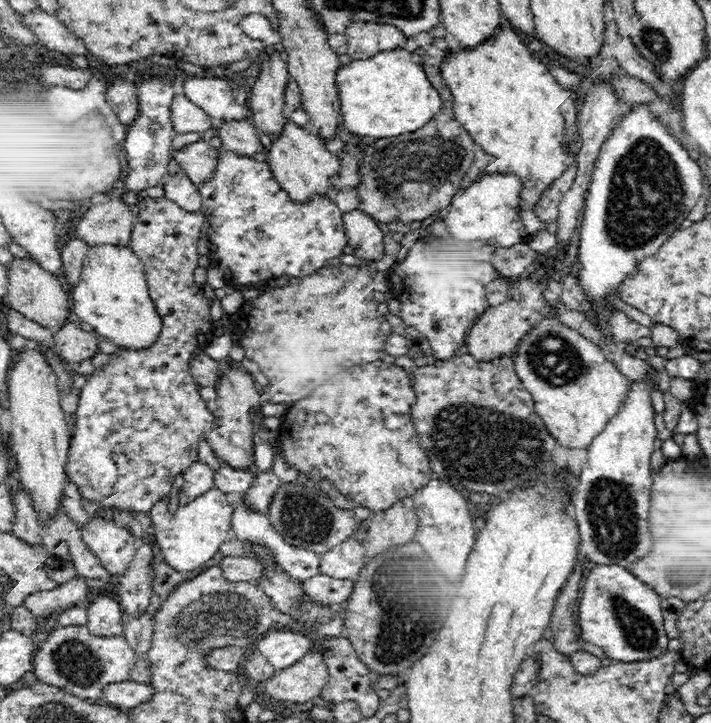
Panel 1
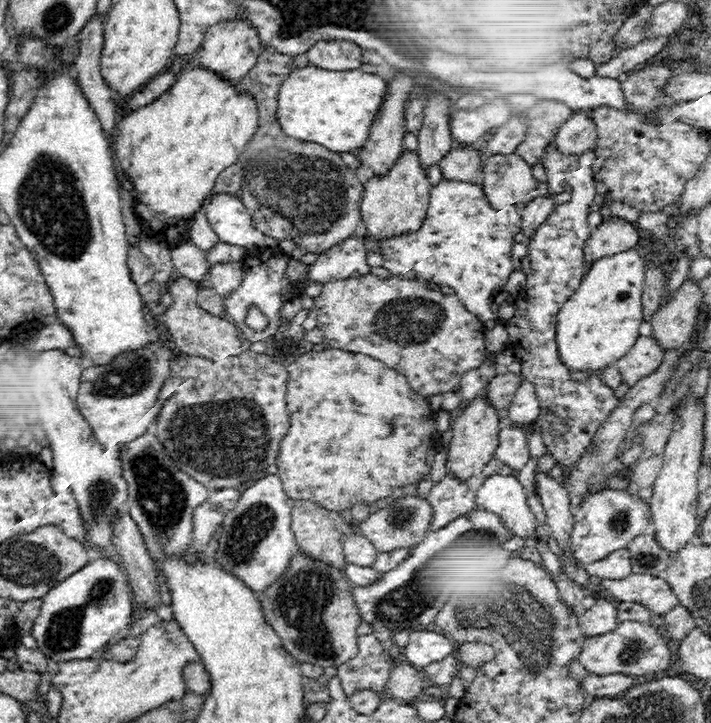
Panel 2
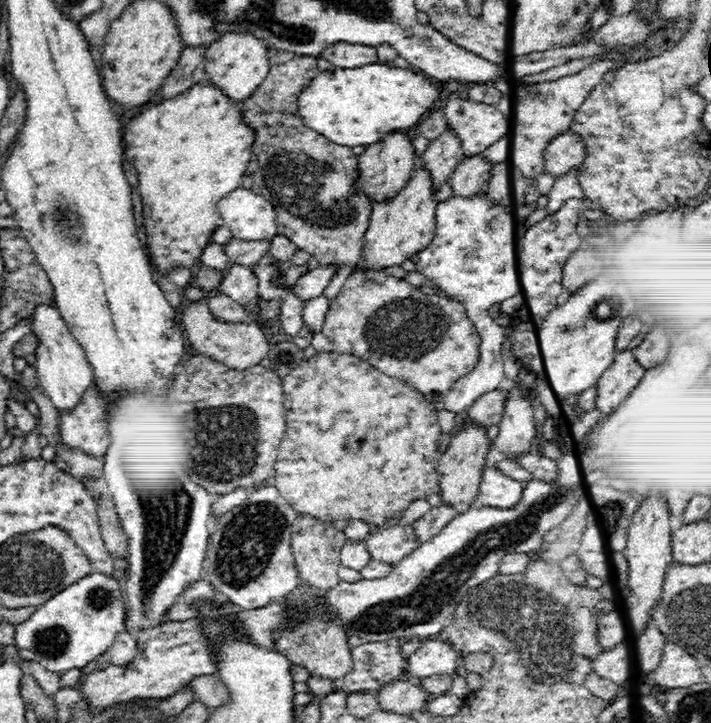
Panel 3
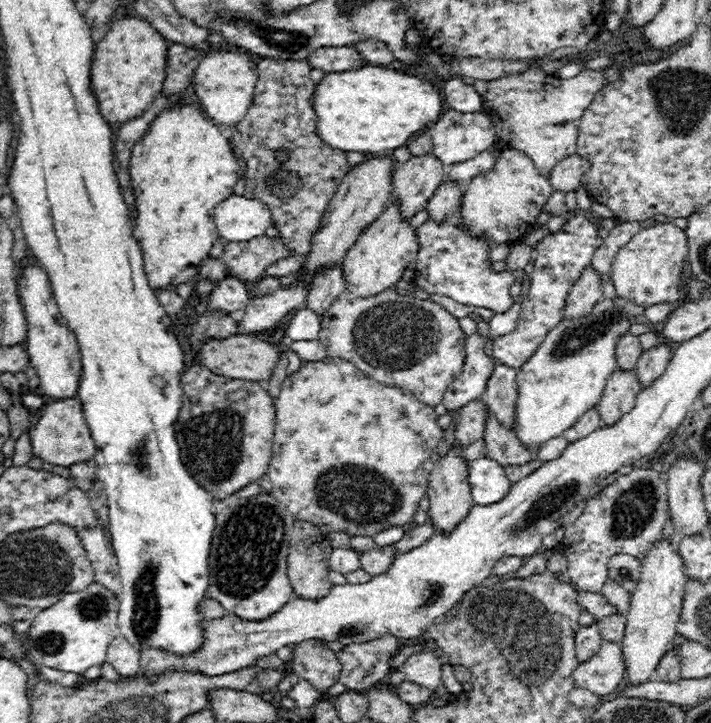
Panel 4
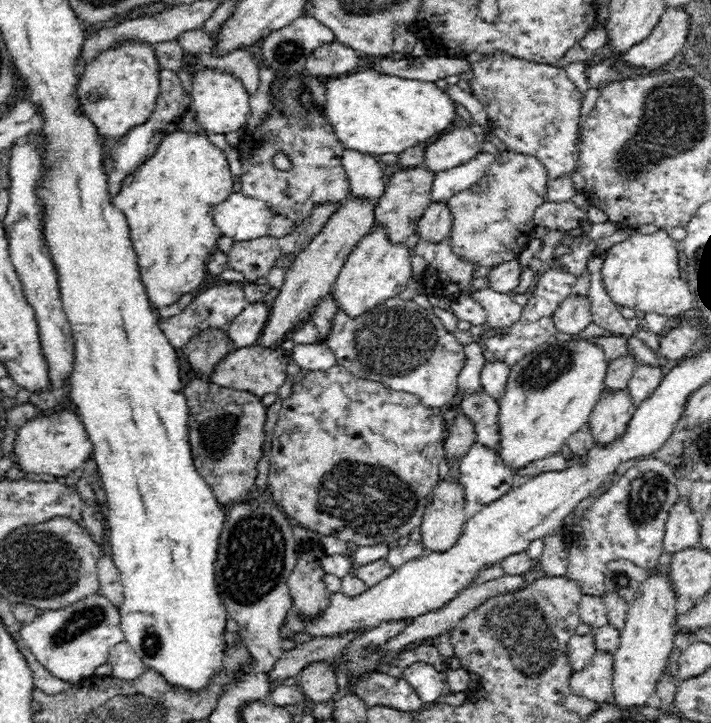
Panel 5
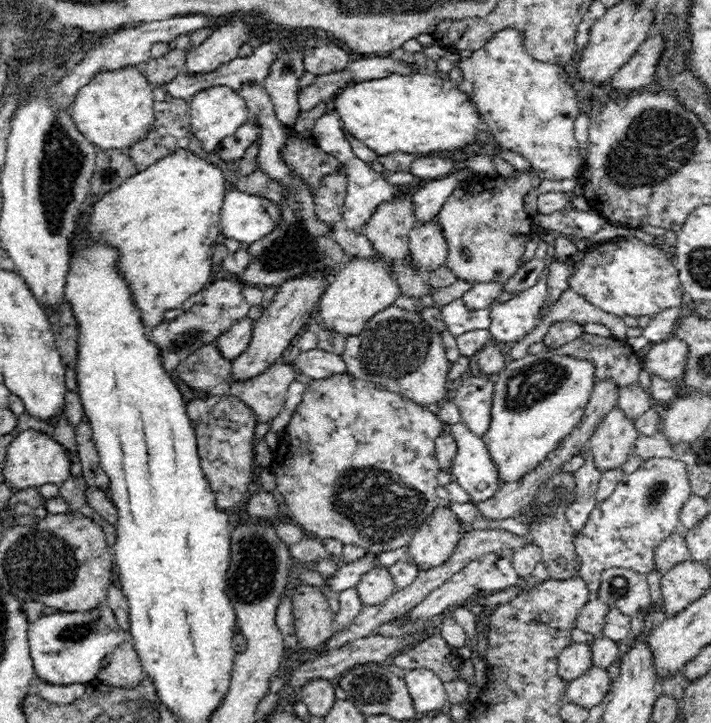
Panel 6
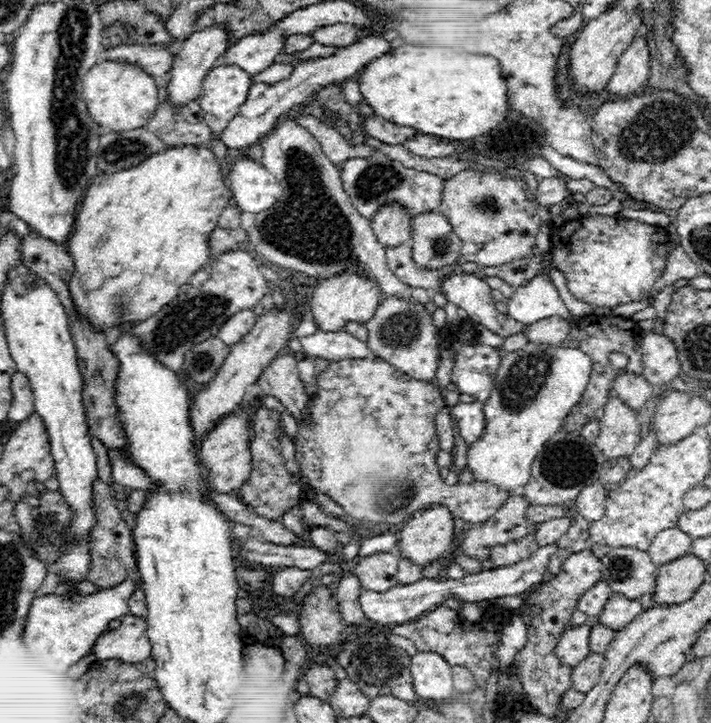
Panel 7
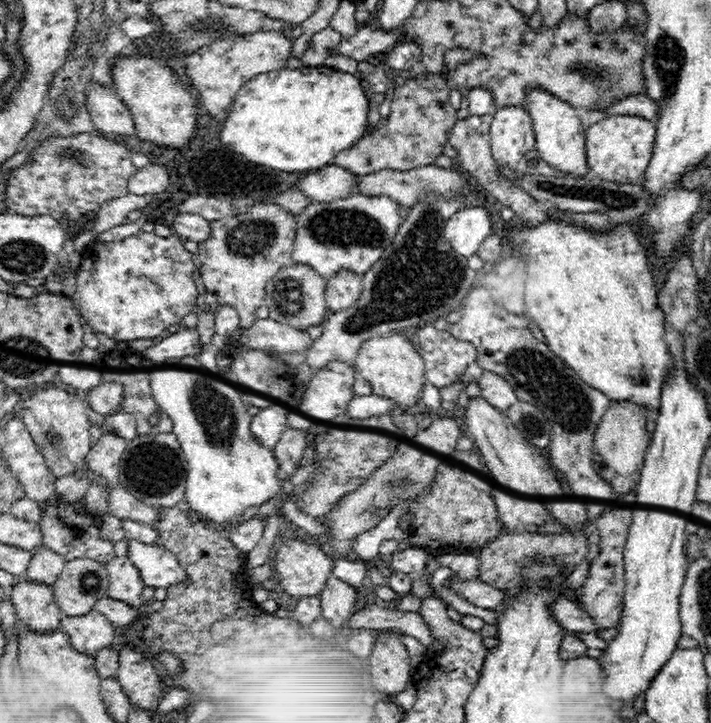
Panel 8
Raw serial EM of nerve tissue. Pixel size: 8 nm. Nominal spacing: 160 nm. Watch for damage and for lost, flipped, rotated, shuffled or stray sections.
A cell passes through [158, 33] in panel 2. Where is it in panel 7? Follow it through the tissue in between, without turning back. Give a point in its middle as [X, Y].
[120, 95]

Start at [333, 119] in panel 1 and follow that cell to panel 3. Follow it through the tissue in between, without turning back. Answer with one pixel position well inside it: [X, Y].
[385, 168]

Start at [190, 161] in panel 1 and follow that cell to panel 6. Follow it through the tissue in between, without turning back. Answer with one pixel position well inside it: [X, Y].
[486, 225]

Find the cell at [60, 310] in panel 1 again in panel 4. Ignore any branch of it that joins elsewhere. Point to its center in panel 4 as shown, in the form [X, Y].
[652, 364]

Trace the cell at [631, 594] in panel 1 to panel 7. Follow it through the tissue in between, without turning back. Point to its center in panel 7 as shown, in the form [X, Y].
[62, 628]

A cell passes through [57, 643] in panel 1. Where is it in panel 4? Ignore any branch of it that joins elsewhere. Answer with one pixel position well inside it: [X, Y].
[602, 673]

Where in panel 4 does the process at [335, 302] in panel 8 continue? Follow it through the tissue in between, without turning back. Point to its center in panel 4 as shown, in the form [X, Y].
[415, 182]

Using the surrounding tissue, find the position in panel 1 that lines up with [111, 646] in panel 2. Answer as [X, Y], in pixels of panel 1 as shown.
[598, 656]

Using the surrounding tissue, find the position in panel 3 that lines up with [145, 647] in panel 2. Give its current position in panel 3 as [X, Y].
[141, 651]

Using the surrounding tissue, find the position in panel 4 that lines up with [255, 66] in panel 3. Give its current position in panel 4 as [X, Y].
[247, 67]

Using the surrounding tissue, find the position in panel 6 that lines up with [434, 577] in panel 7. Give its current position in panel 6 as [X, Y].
[429, 603]

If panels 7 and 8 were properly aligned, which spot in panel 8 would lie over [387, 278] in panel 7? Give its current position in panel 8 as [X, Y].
[343, 323]

